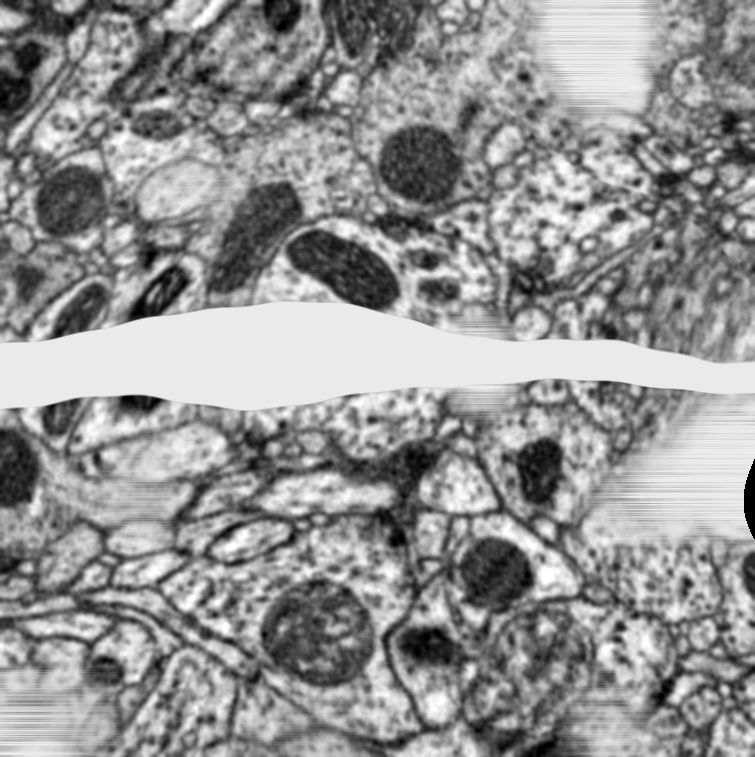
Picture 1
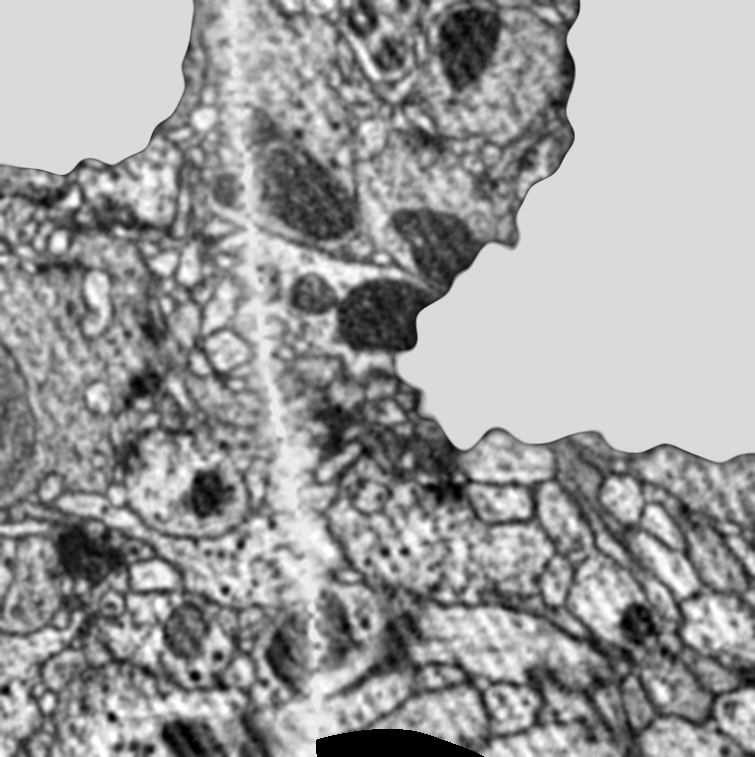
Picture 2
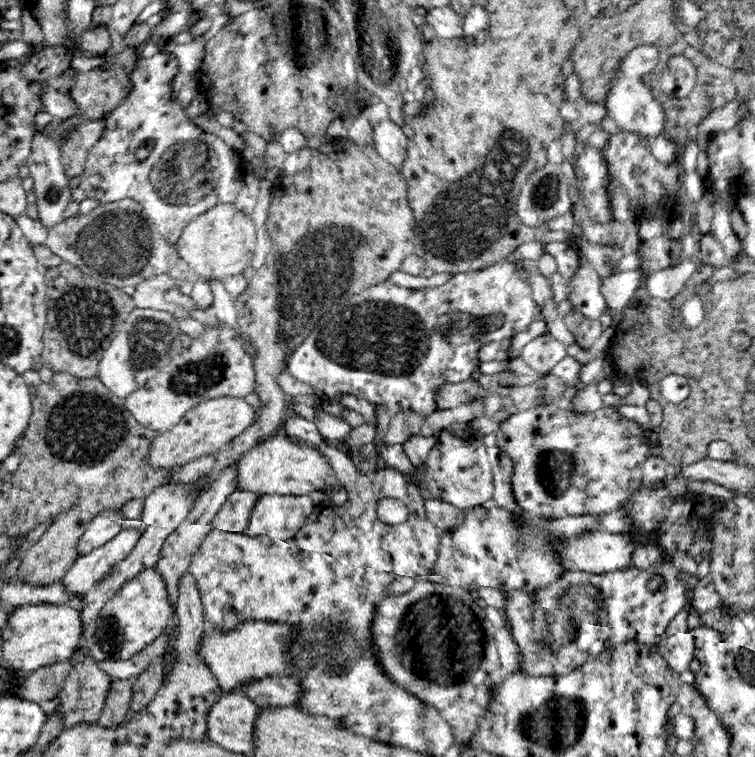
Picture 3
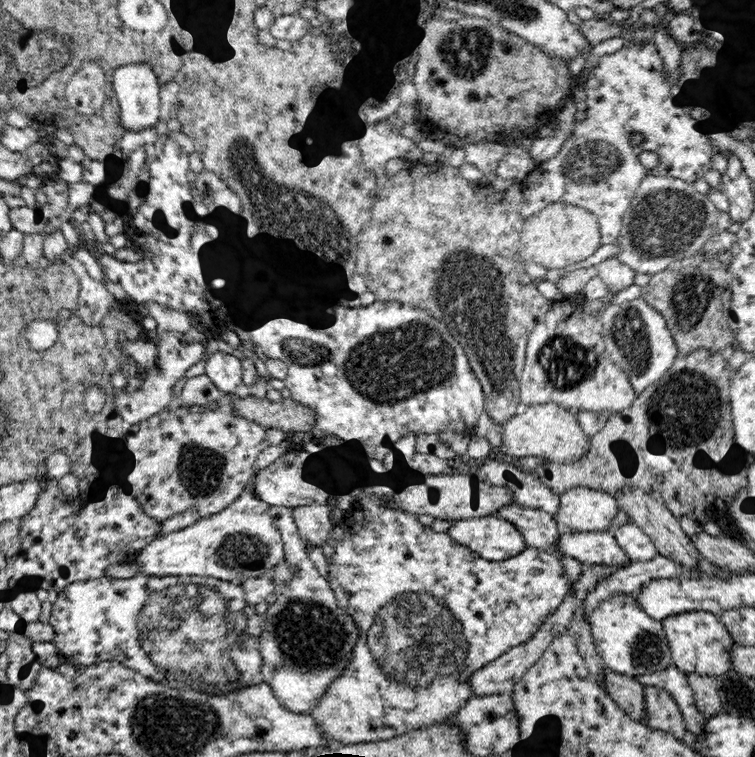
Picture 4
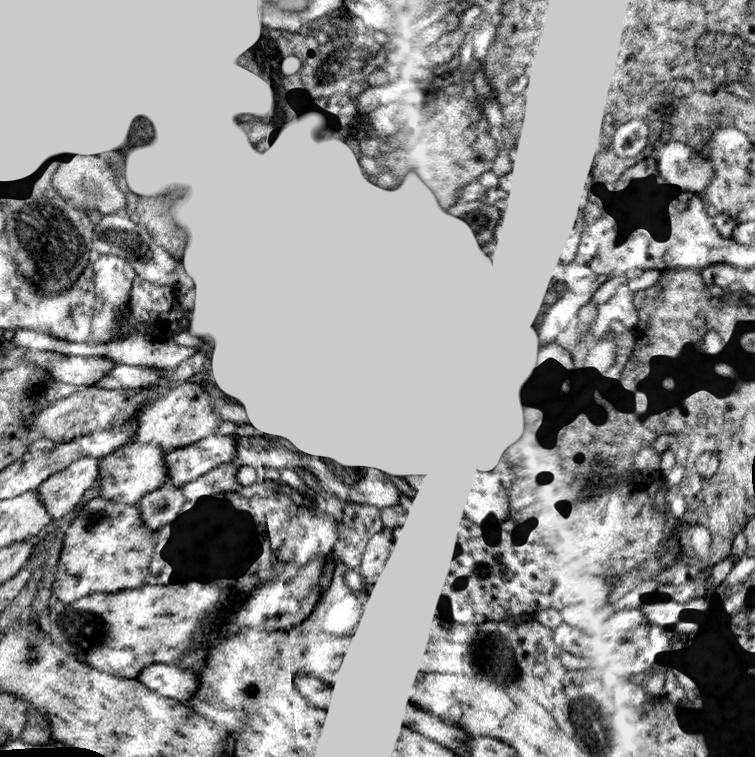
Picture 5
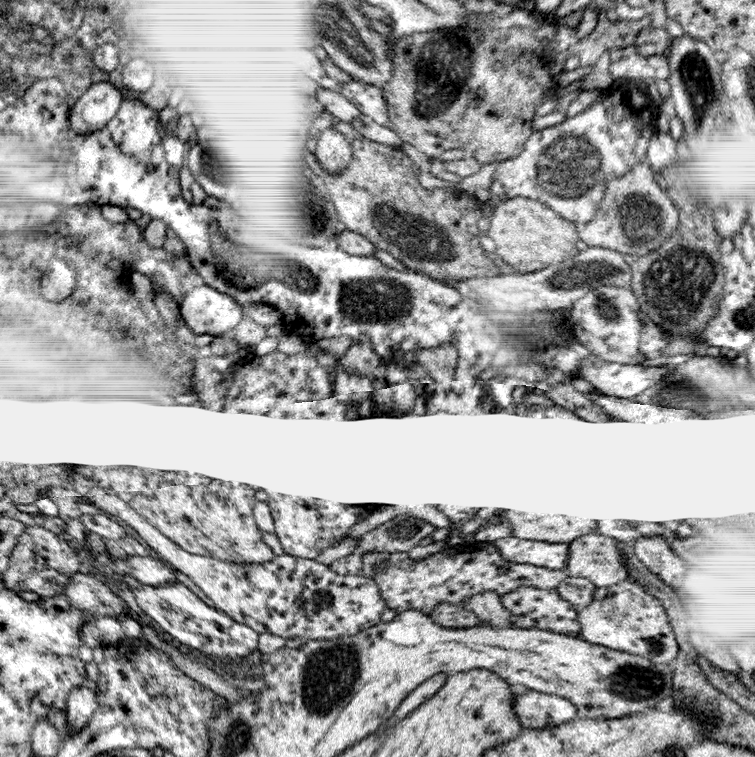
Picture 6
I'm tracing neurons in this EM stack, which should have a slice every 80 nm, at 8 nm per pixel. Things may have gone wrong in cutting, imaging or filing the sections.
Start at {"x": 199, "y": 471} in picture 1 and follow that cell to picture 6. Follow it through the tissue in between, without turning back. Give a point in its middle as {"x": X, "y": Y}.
{"x": 658, "y": 413}

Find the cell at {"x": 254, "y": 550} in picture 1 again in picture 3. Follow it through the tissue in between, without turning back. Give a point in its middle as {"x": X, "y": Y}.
{"x": 279, "y": 518}

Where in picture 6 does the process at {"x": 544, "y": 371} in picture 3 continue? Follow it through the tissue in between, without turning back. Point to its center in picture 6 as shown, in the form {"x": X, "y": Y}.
{"x": 211, "y": 314}

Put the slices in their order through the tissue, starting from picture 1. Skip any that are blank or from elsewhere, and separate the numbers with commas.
1, 4, 3, 2, 6, 5

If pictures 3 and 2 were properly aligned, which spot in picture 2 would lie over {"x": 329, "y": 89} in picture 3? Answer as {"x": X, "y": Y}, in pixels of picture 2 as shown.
{"x": 438, "y": 91}

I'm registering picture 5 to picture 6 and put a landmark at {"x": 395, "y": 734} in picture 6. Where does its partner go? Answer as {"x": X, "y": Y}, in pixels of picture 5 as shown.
{"x": 426, "y": 741}

